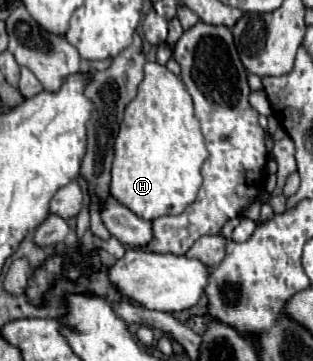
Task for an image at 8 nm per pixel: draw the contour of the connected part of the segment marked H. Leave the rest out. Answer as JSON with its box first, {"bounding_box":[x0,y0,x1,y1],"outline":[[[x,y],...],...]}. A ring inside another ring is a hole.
{"bounding_box":[112,63,208,219],"outline":[[[146,63],[138,95],[126,107],[124,127],[114,145],[112,197],[142,219],[180,215],[202,185],[200,169],[208,159],[200,123],[184,83],[158,63]]]}

